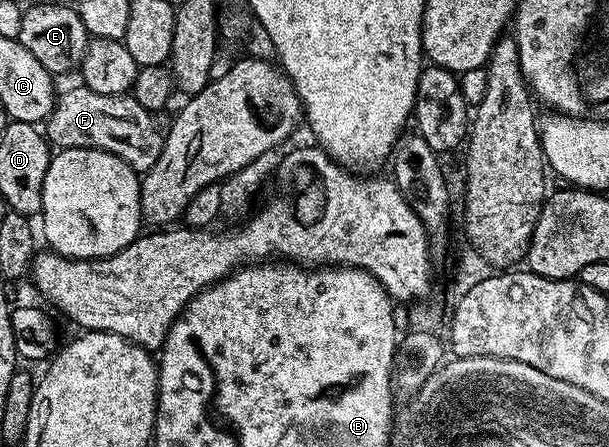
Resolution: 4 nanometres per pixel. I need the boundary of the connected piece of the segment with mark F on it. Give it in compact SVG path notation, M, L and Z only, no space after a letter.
M94 87L71 88L67 93L60 95L55 101L55 109L51 112L51 117L45 121L45 135L56 149L64 148L96 148L105 150L117 158L121 158L127 165L137 173L149 172L157 162L157 158L163 149L161 139L161 128L155 125L156 117L145 110L135 101L134 95L110 96L101 94Z

